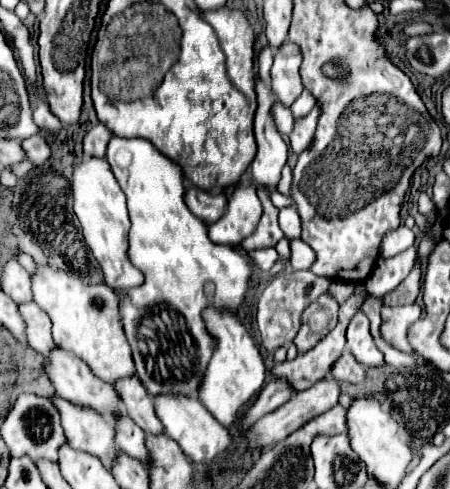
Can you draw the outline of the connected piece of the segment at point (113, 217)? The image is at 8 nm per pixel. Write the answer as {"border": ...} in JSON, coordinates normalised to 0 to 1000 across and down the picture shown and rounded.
{"border":[[[211,321],[171,333],[162,350],[158,391],[162,391],[162,431],[180,456],[193,505],[202,509],[207,526],[220,534],[233,558],[233,579],[256,595],[313,583],[318,579],[313,554],[304,554],[282,534],[282,472],[291,456],[282,444],[278,399],[264,374],[256,370],[242,333],[233,325],[211,325]]]}

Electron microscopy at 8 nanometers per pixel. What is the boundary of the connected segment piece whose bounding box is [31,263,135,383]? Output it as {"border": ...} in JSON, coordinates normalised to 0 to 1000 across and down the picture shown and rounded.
{"border":[[[82,538],[82,550],[69,562],[69,595],[73,616],[113,652],[122,706],[167,722],[229,779],[251,783],[300,763],[291,714],[273,685],[269,648],[260,636],[260,607],[256,599],[247,599],[247,591],[238,591],[231,577],[193,583],[184,579],[184,566],[176,566],[176,558],[144,558],[113,542]]]}

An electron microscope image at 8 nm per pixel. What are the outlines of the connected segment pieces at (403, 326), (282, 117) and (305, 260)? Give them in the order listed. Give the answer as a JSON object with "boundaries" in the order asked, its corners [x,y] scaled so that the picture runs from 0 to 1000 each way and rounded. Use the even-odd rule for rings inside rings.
{"boundaries":[[[[927,620],[900,628],[851,628],[847,632],[847,689],[896,722],[913,722],[913,706],[904,697],[904,673],[936,644],[936,628]]],[[[620,207],[607,215],[607,239],[611,239],[611,256],[629,276],[647,276],[651,268],[651,235],[642,223],[633,223]]],[[[642,489],[642,505],[647,505],[647,546],[651,550],[687,550],[696,542],[700,517],[682,497],[673,497],[669,489]]]]}

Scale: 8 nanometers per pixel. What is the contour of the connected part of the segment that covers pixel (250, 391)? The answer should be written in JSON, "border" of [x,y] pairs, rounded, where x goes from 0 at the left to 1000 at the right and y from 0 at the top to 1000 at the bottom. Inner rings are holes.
{"border":[[[451,632],[451,656],[460,677],[478,689],[478,714],[469,738],[460,746],[460,763],[442,787],[438,812],[460,832],[460,840],[491,861],[496,869],[513,869],[531,857],[531,840],[562,816],[562,808],[589,783],[589,746],[576,714],[567,710],[558,685],[527,656],[527,644],[509,632]]]}

